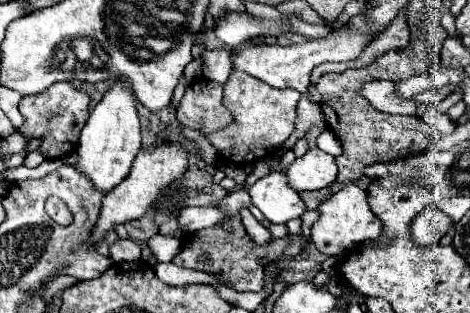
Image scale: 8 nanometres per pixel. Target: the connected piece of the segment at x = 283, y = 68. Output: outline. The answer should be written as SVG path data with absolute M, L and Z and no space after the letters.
M344 29L336 35L336 37L328 37L328 39L320 39L320 41L310 41L310 43L302 43L302 45L290 45L290 47L250 47L250 49L242 49L234 55L232 59L232 67L236 71L244 71L252 77L258 77L266 83L270 83L272 87L284 89L296 89L304 95L308 95L308 77L312 73L312 69L324 61L352 61L356 59L356 55L360 55L364 51L364 47L372 41L372 37L364 37L358 33L344 33Z

